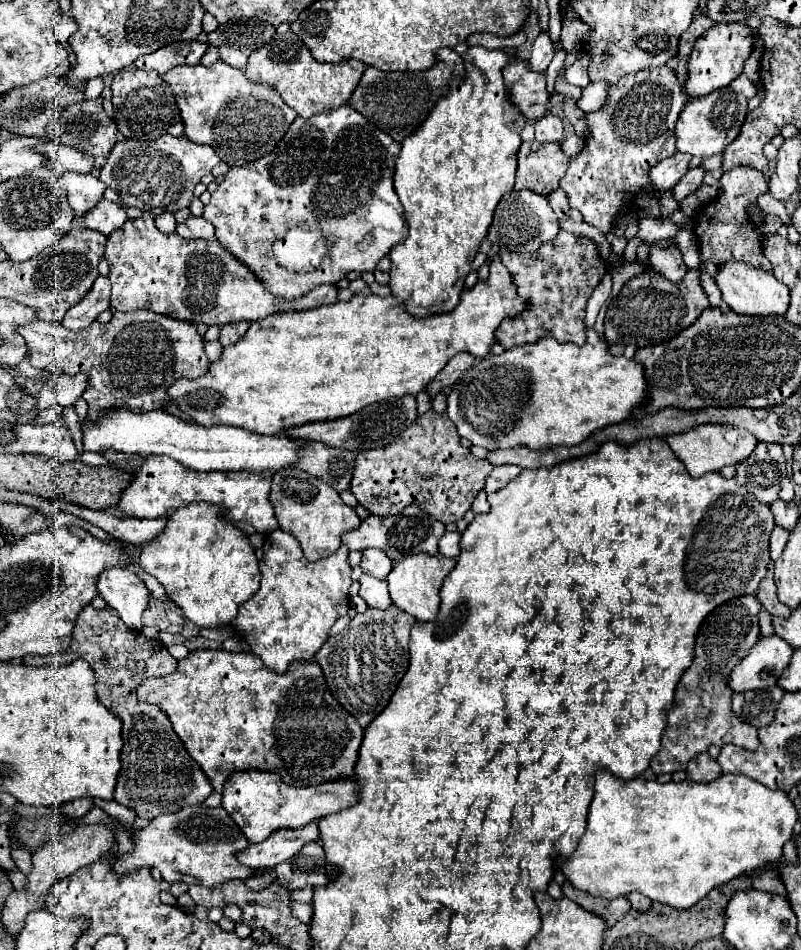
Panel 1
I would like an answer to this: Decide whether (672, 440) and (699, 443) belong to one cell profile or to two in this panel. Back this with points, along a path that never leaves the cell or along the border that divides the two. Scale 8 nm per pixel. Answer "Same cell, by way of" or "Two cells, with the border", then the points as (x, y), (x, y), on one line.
Same cell, by way of (685, 438)

